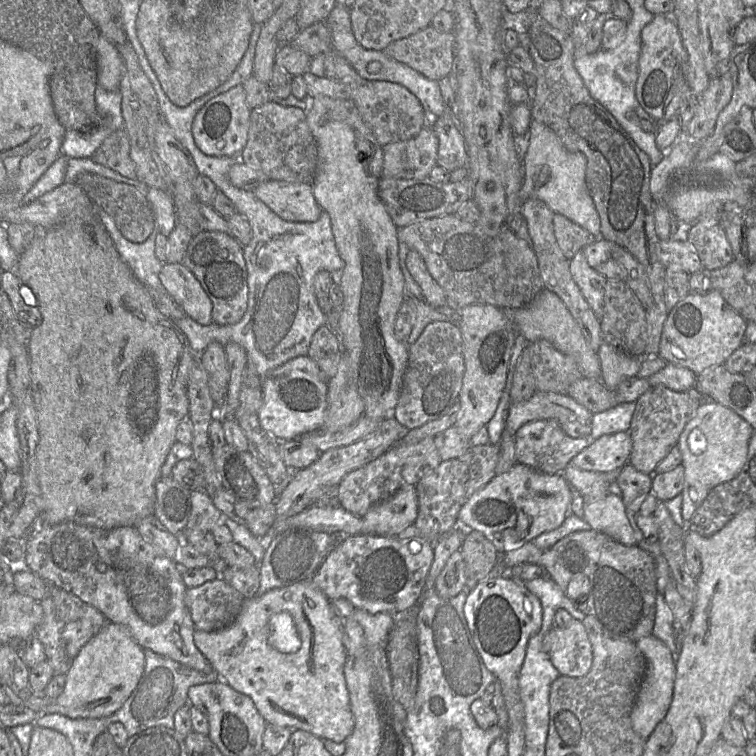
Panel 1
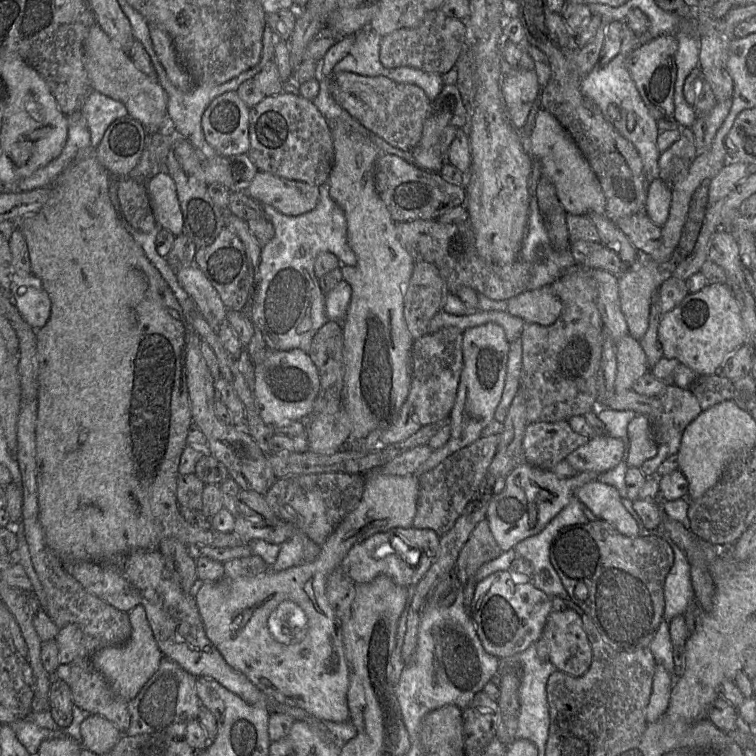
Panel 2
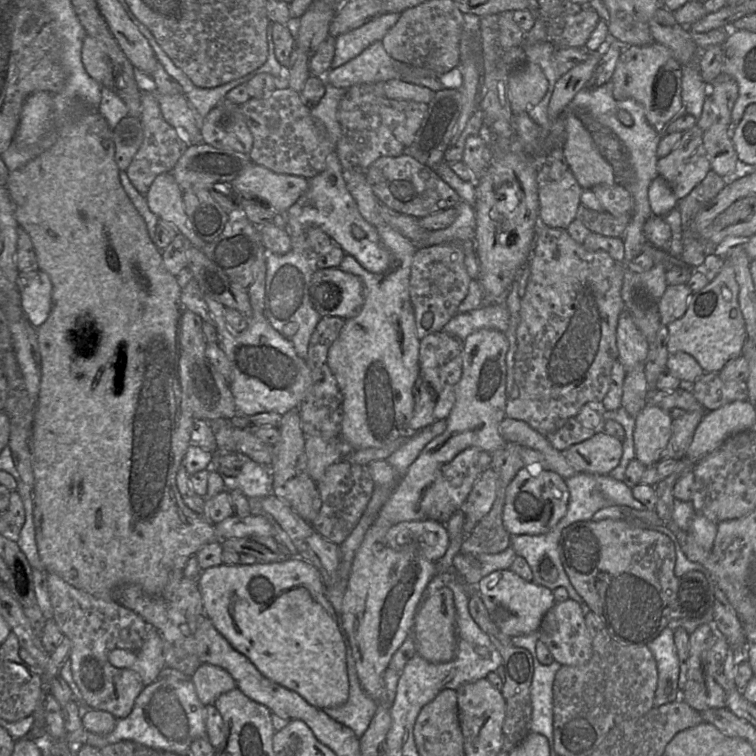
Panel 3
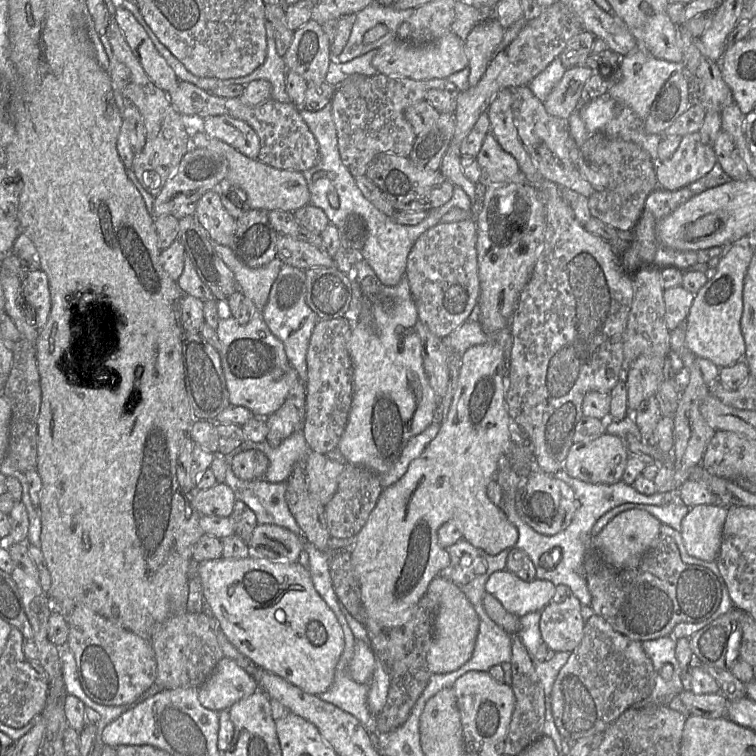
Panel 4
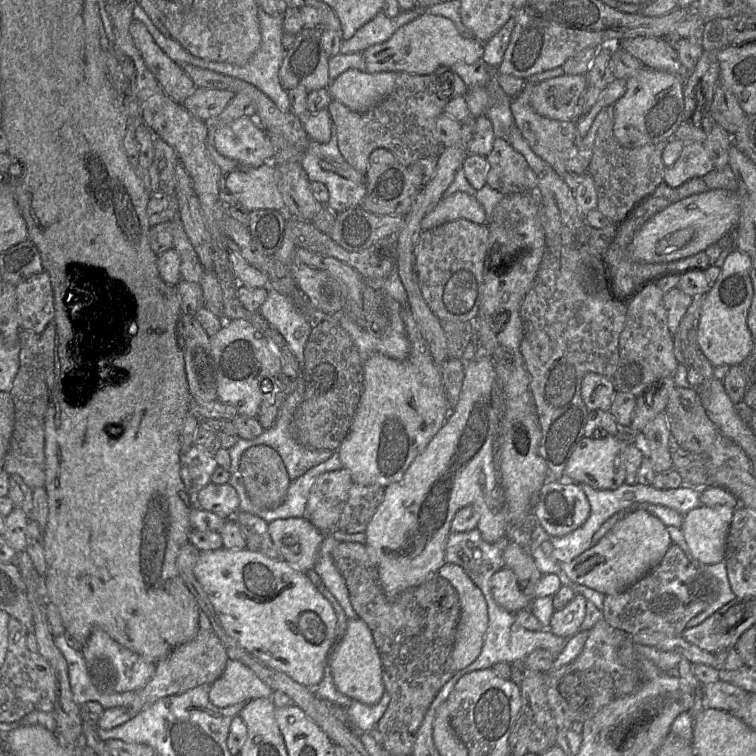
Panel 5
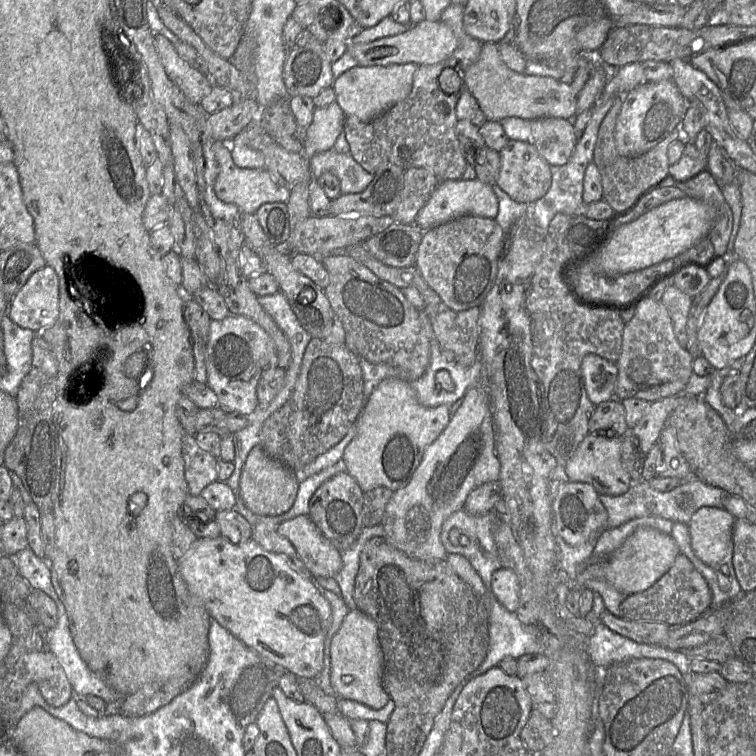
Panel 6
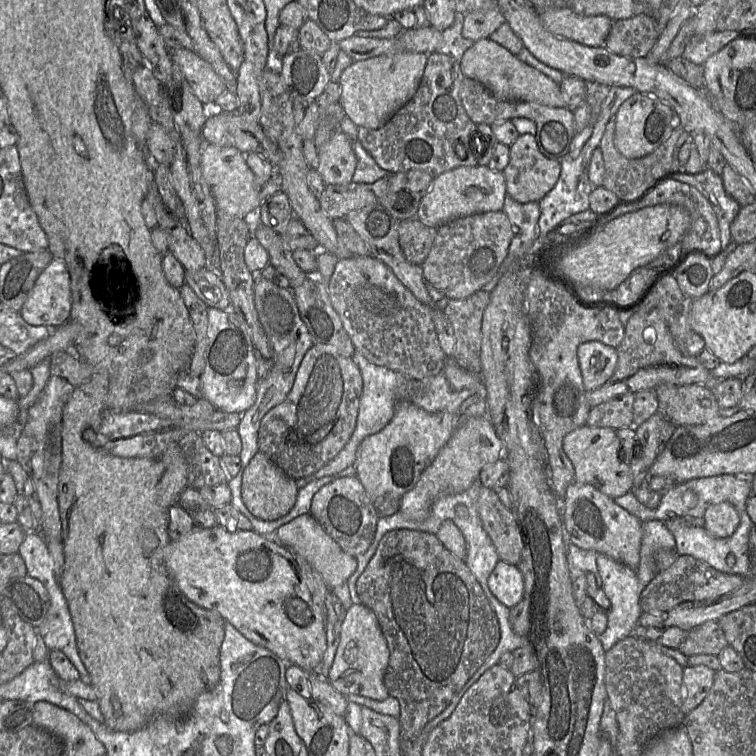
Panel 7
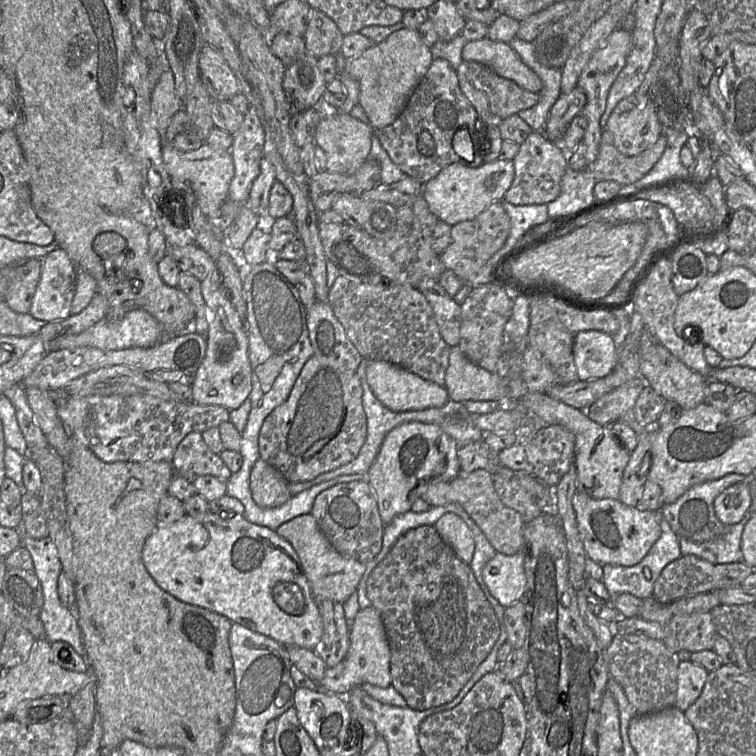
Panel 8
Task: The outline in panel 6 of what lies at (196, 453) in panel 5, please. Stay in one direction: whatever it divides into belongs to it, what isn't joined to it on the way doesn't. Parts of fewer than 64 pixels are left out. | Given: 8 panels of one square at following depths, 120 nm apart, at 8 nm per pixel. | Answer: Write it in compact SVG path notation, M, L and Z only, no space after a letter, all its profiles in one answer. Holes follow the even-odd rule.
M183 434L182 456L189 494L199 496L206 486L217 481L218 459L202 448L196 441L195 436L189 434Z

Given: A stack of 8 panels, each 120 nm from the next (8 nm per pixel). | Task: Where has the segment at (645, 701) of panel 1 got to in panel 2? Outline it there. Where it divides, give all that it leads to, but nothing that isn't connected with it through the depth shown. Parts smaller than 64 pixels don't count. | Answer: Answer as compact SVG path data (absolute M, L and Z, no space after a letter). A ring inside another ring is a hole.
M657 664L652 682L652 692L646 710L646 721L652 723L661 718L667 710L674 677L663 665Z

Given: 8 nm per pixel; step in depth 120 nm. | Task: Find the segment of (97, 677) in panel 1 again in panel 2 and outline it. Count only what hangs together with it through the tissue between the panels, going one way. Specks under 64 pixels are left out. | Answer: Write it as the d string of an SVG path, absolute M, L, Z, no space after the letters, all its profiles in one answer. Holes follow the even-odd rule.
M142 606L128 612L131 625L130 638L120 646L111 646L97 651L91 659L92 665L107 680L112 691L120 698L132 700L149 678L157 671L163 657Z

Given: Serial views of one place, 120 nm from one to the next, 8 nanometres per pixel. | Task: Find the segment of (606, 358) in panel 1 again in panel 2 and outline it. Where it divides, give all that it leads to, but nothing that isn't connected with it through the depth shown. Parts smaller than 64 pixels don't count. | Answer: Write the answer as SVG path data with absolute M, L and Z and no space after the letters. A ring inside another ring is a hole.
M626 335L615 343L617 374L616 393L632 390L633 384L648 372L647 357L640 345L640 340Z

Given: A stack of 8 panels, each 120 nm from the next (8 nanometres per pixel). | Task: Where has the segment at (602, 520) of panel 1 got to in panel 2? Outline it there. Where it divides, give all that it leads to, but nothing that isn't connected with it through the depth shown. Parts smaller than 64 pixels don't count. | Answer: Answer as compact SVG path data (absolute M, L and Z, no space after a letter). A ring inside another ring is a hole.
M594 479L578 488L575 495L598 519L609 522L624 536L639 536L636 520L627 511L613 486Z

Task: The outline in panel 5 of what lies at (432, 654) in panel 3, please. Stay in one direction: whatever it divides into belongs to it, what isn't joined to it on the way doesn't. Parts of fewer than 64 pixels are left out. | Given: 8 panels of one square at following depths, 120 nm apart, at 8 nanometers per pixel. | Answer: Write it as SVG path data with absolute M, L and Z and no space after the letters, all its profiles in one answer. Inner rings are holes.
M445 562L437 574L450 582L457 591L460 601L460 618L456 627L453 648L448 657L449 670L454 674L469 666L479 656L489 624L488 607L482 591L459 565Z

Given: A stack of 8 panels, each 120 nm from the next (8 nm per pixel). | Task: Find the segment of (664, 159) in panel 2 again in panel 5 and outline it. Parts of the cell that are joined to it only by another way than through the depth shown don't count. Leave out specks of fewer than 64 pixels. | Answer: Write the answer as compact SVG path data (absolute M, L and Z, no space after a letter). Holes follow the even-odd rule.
M684 143L676 162L665 168L663 182L670 187L679 187L692 178L703 178L715 167L703 143Z

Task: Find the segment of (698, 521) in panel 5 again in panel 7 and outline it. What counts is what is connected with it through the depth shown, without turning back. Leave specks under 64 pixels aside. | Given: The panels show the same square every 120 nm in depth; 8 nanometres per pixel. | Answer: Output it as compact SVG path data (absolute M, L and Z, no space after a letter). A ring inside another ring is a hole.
M728 502L710 505L704 515L704 528L717 538L731 536L740 522L740 516L734 506Z

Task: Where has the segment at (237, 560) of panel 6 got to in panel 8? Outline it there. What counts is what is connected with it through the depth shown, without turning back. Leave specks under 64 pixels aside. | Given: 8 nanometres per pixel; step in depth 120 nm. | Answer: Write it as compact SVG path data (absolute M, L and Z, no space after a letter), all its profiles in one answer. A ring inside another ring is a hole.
M211 512L196 517L186 514L174 523L157 526L144 544L142 561L156 584L184 603L223 615L283 646L319 649L323 623L309 582L295 549L275 530L253 524L244 516L220 516Z

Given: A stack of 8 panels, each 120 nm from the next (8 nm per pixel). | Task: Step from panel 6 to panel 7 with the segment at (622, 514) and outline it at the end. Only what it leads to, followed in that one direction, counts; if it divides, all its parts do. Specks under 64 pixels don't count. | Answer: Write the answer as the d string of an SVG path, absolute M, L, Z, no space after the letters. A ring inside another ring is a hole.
M719 475L713 477L704 477L692 479L689 481L677 483L666 491L662 497L658 507L651 509L642 504L636 497L634 489L624 496L614 498L614 502L636 516L642 522L648 520L674 520L680 523L703 527L705 524L705 511L712 505L720 502L728 502L734 506L739 514L742 509L746 509L746 501L752 495L752 487L749 477L735 475Z

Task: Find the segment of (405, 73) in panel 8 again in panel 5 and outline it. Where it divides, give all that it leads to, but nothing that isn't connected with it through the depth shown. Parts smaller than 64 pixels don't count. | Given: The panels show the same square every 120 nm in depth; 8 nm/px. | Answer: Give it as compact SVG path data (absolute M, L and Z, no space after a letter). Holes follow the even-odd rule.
M348 69L328 86L334 100L355 112L365 112L377 105L393 89L399 72L369 73Z

